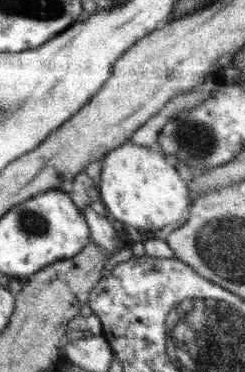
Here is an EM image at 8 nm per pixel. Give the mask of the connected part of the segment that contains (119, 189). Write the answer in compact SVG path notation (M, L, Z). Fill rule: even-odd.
M126 142L101 160L100 196L106 211L115 219L141 231L159 231L160 235L183 225L191 205L190 189L165 154Z

